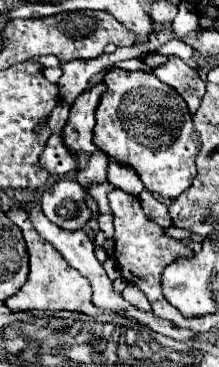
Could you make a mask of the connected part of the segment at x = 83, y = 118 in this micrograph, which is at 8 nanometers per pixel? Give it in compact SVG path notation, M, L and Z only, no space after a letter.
M97 83L91 89L83 91L69 113L69 121L63 127L65 133L65 145L73 151L73 153L93 153L97 151L97 147L93 145L93 127L95 127L95 109L99 105L101 95L105 93L107 85L105 83Z

